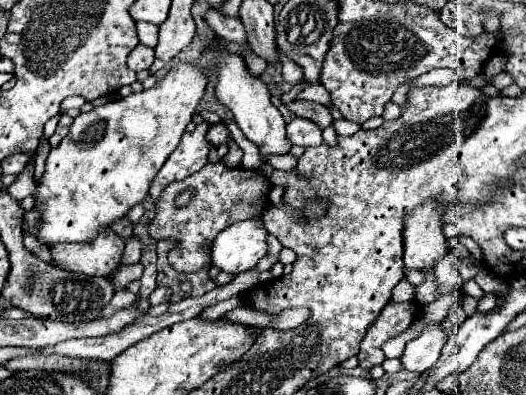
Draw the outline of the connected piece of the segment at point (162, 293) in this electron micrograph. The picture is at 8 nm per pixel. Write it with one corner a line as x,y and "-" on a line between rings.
157,287
151,295
151,305
161,305
161,303
169,303
169,297
173,295
173,291
169,287

